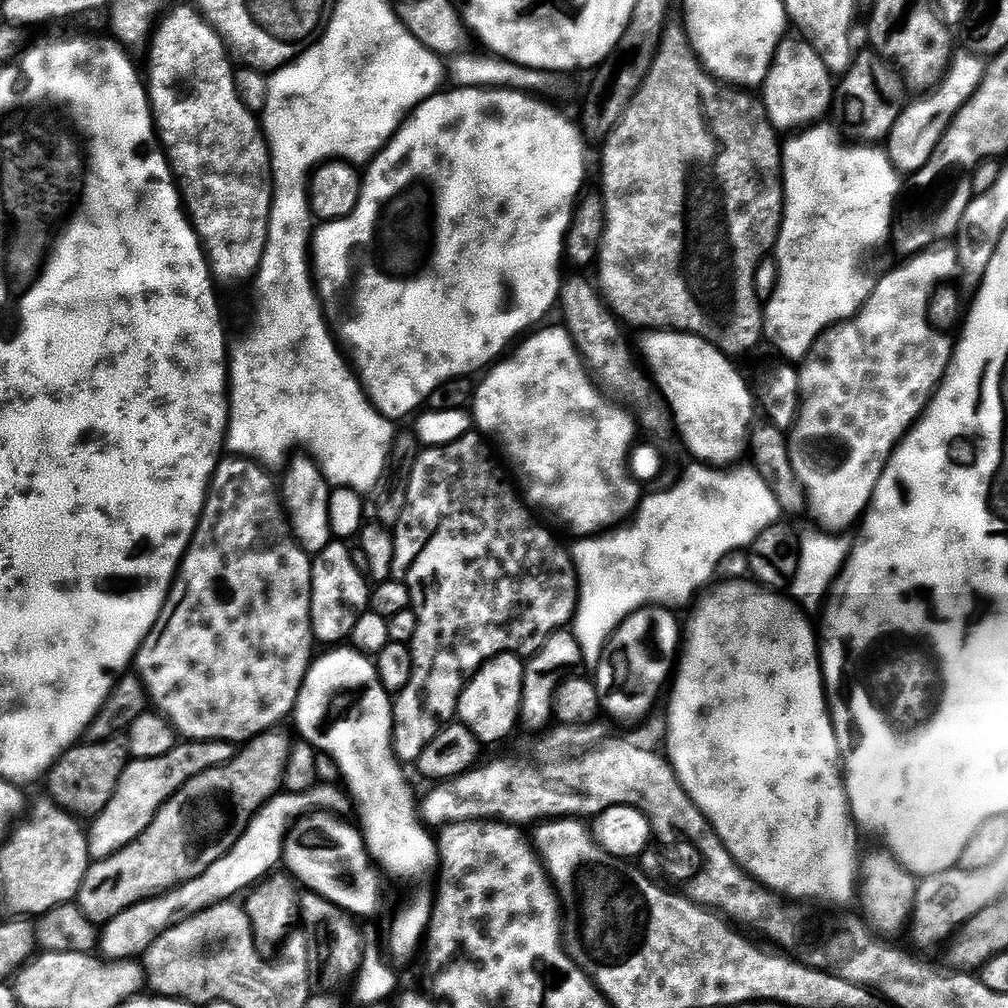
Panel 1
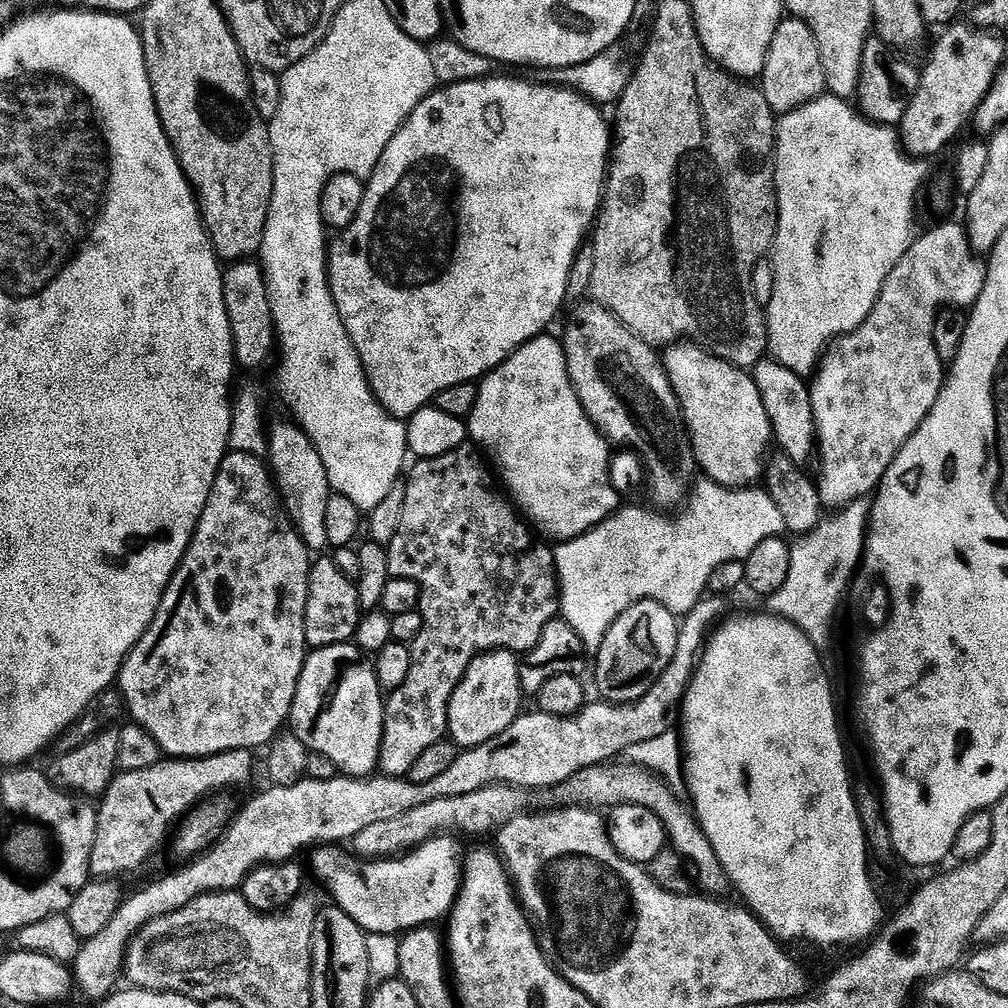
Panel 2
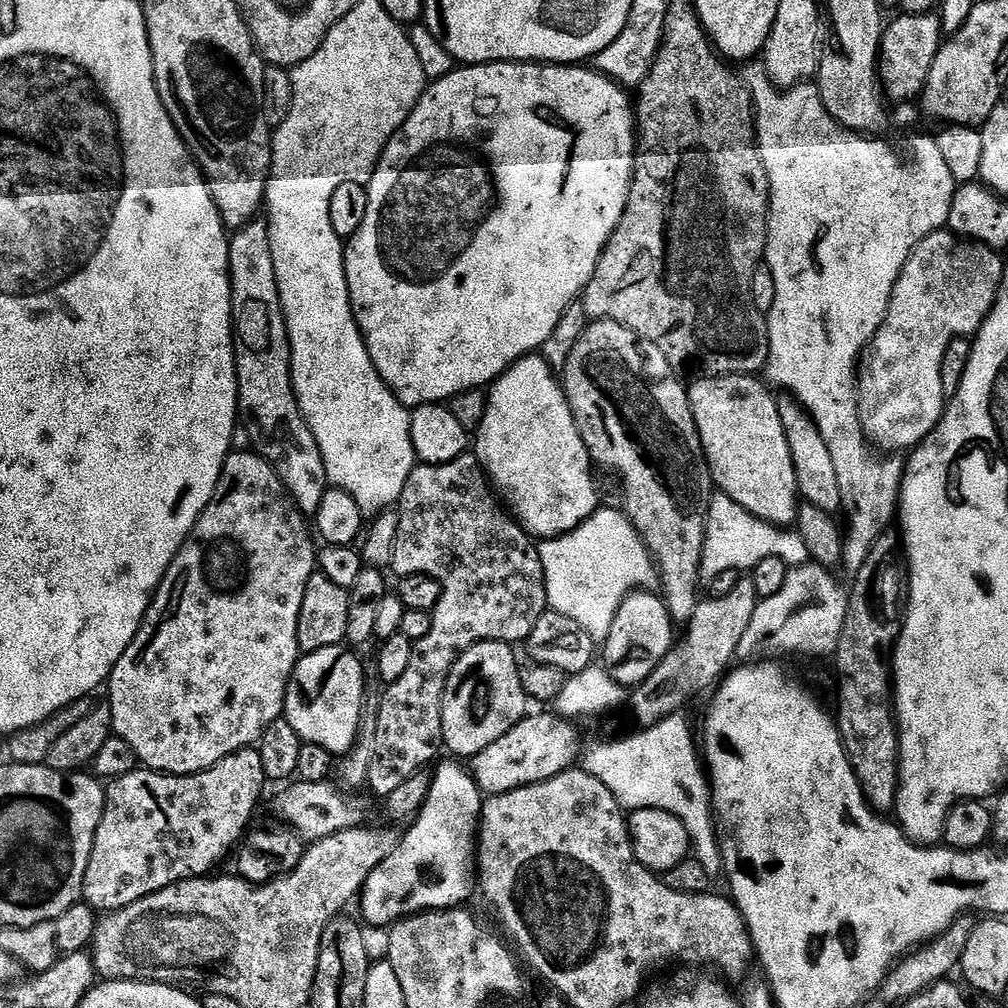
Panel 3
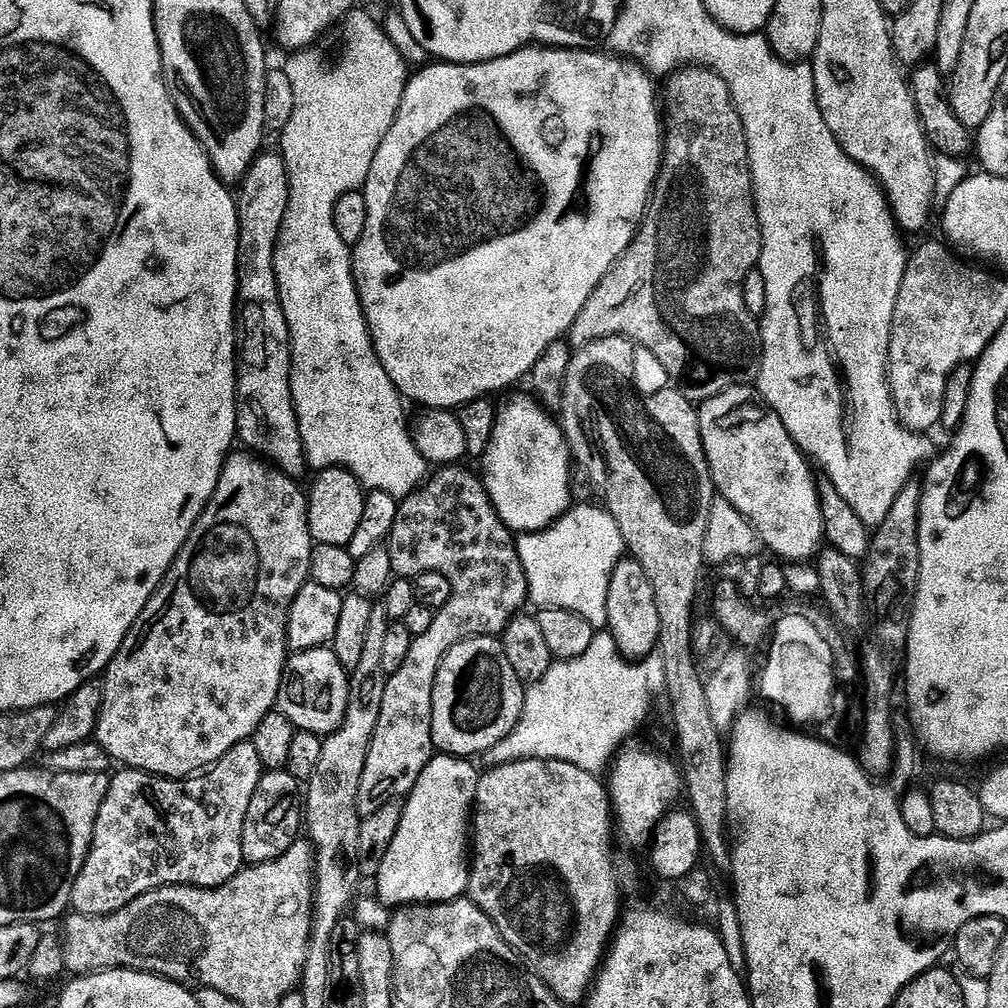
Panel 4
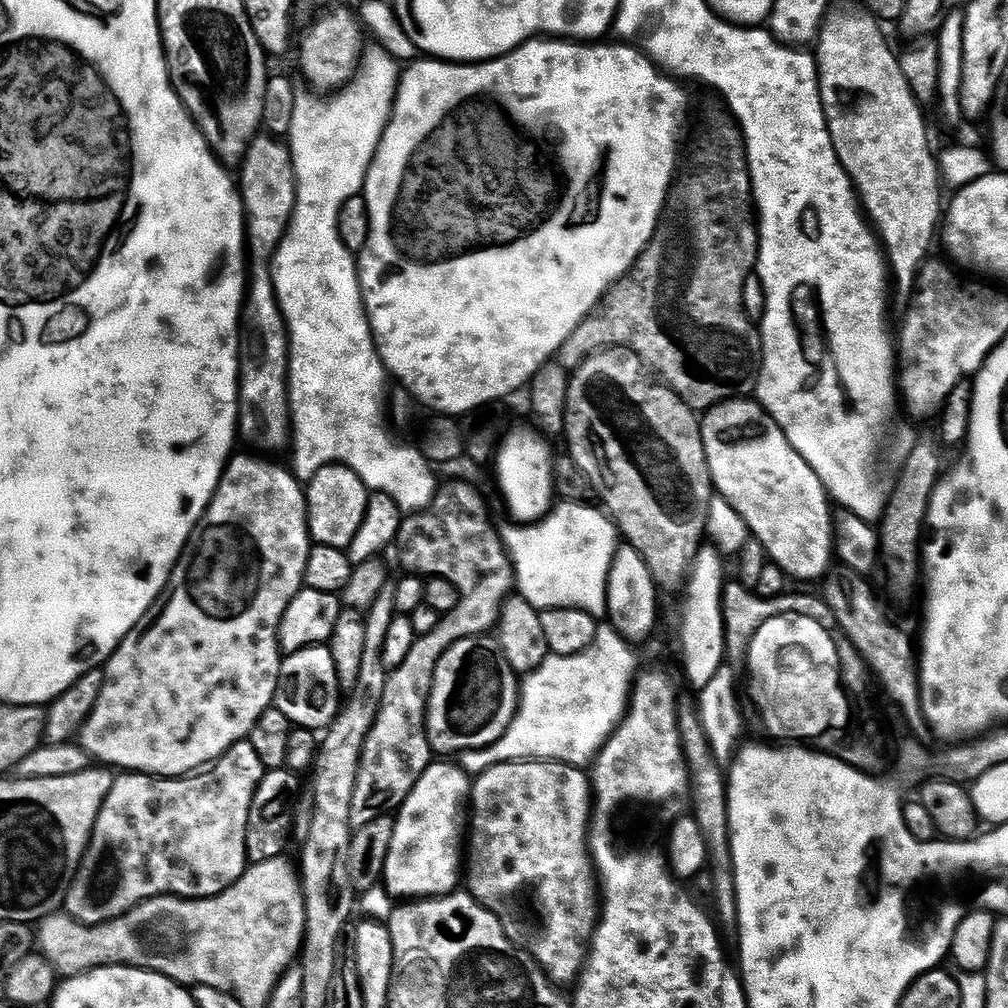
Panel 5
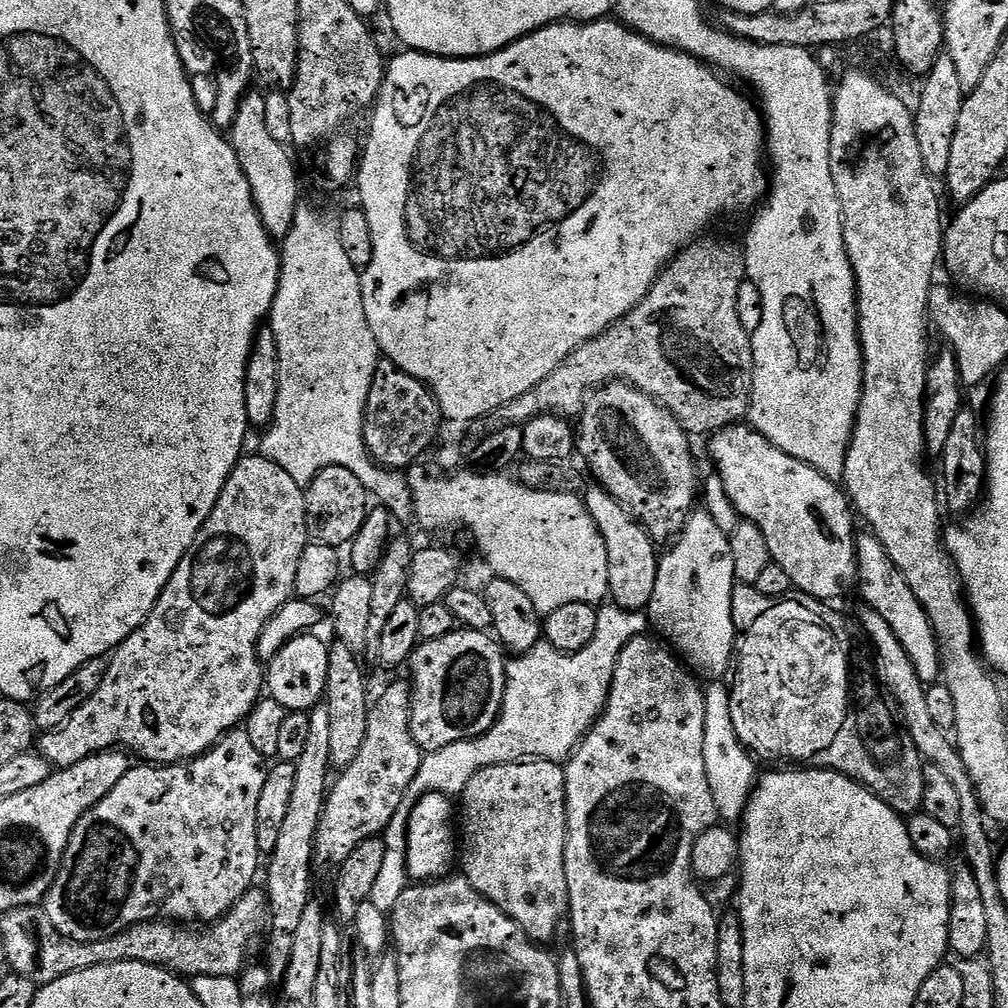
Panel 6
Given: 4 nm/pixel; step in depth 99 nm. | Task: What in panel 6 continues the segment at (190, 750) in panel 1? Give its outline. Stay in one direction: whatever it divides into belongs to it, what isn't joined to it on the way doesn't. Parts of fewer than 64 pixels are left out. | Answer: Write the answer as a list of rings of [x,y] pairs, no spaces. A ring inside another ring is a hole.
[[[233,730],[223,736],[210,749],[194,760],[183,764],[165,764],[163,766],[129,767],[128,773],[74,826],[70,834],[70,842],[64,851],[60,868],[52,880],[50,890],[44,895],[43,910],[54,922],[54,930],[61,932],[74,942],[102,942],[102,938],[114,938],[122,930],[135,924],[145,924],[148,920],[171,920],[185,926],[207,926],[220,920],[238,901],[250,891],[256,880],[256,871],[261,871],[262,854],[258,850],[258,798],[262,794],[262,786],[266,786],[268,768],[266,758],[258,754],[258,750],[250,742],[250,738],[242,730]]]

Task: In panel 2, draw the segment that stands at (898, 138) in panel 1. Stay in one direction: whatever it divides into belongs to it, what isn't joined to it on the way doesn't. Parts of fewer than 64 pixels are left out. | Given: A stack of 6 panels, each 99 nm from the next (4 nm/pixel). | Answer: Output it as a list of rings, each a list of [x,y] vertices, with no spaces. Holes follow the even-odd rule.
[[[953,23],[945,27],[944,32],[936,40],[933,46],[933,56],[929,58],[928,65],[923,65],[920,73],[920,89],[914,94],[906,114],[901,118],[898,125],[900,147],[913,158],[929,158],[936,156],[964,127],[973,123],[976,111],[986,94],[996,81],[996,75],[1000,68],[1006,63],[1004,56],[1004,44],[999,40],[997,33],[973,26],[971,23]]]

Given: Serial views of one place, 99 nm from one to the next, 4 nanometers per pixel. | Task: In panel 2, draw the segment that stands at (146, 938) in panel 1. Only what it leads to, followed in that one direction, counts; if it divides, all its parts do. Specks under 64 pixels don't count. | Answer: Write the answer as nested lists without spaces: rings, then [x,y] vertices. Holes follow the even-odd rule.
[[[337,775],[329,781],[305,777],[294,786],[269,787],[239,809],[238,815],[228,825],[227,832],[215,848],[187,863],[182,872],[172,872],[161,880],[145,886],[141,892],[125,899],[120,909],[110,918],[102,934],[83,941],[78,958],[74,961],[74,984],[88,1000],[103,1002],[113,995],[116,979],[121,979],[124,956],[128,943],[152,920],[182,910],[194,898],[208,892],[235,892],[255,868],[266,863],[285,863],[302,848],[332,846],[351,841],[377,822],[398,818],[426,802],[442,798],[460,797],[458,792],[440,792],[436,778],[422,784],[397,777],[372,776],[369,778]]]

